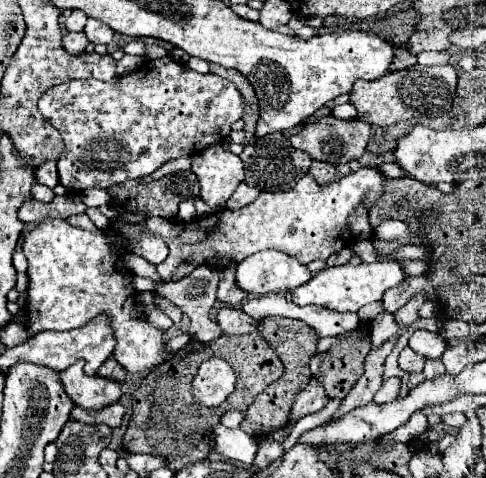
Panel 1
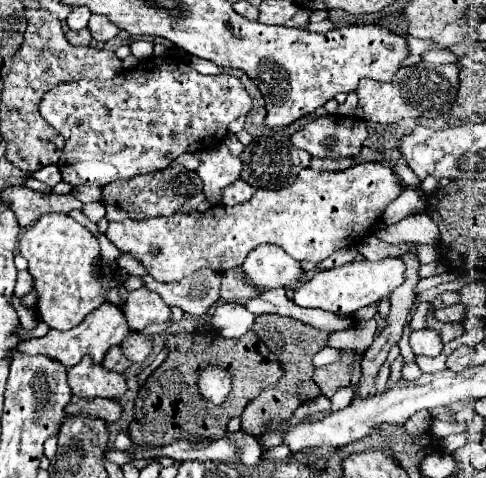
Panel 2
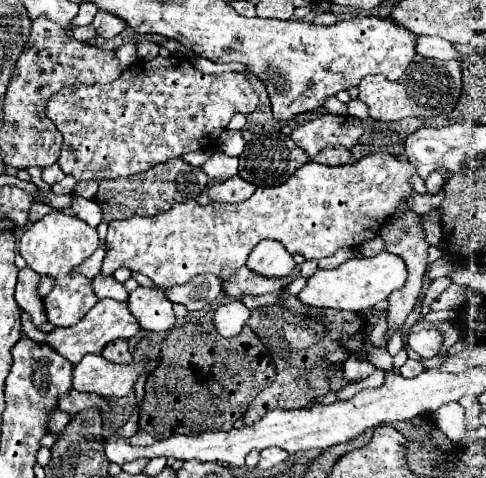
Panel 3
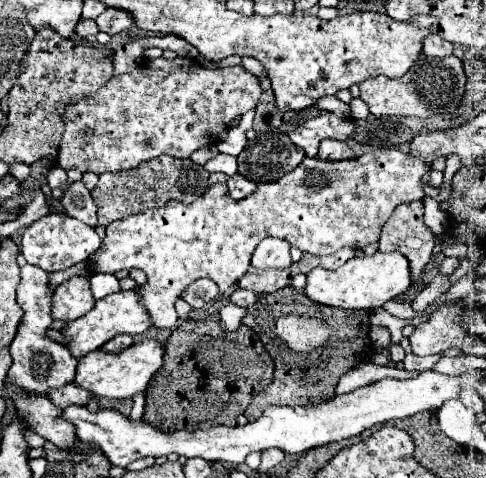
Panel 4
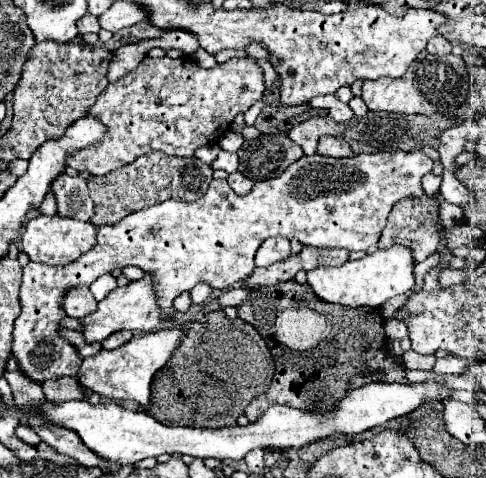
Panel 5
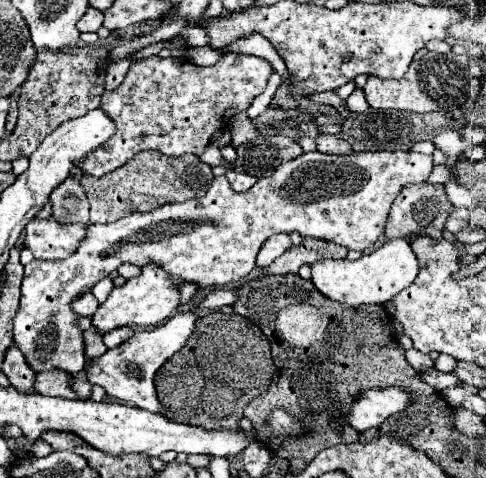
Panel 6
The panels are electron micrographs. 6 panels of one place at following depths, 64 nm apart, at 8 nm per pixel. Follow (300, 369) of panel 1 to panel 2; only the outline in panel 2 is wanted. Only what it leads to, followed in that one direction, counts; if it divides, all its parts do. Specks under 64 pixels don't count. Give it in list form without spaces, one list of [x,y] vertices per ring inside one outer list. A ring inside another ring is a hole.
[[[280,314],[256,316],[256,322],[254,322],[252,330],[270,348],[270,352],[278,358],[278,362],[282,366],[280,380],[274,386],[268,386],[266,390],[262,390],[262,394],[258,398],[254,398],[240,416],[242,430],[250,435],[259,436],[262,434],[260,432],[264,432],[266,429],[266,422],[270,422],[270,420],[289,420],[294,414],[294,410],[300,406],[300,402],[320,394],[320,386],[312,380],[312,374],[314,374],[312,358],[314,358],[316,352],[320,352],[322,348],[328,346],[330,332],[318,330],[314,326],[308,326],[308,324],[300,322],[300,320],[280,316]]]

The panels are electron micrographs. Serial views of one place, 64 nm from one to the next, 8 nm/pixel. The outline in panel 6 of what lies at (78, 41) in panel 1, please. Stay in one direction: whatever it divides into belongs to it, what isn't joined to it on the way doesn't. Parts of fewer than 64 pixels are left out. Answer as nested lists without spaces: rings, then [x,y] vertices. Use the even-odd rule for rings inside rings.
[[[88,6],[86,14],[78,20],[80,32],[96,32],[102,26],[102,12],[98,12],[94,6]]]

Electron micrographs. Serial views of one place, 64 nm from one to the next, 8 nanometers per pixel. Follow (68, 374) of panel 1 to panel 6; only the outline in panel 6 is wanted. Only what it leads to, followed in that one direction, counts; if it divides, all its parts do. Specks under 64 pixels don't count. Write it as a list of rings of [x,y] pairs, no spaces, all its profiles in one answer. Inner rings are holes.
[[[182,312],[182,314],[172,316],[164,324],[158,324],[156,328],[138,330],[132,338],[128,338],[118,348],[112,348],[104,356],[92,360],[92,364],[86,368],[88,380],[92,384],[102,386],[110,396],[114,396],[122,402],[130,402],[148,412],[168,414],[170,408],[166,404],[162,404],[156,394],[154,374],[168,358],[172,358],[176,352],[180,352],[186,346],[190,334],[196,328],[196,322],[198,322],[198,316],[194,312]]]

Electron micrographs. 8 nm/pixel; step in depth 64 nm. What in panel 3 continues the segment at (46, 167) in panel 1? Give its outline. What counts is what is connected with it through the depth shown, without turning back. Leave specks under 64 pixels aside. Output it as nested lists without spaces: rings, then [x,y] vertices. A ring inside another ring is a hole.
[[[54,164],[54,166],[48,166],[48,168],[44,168],[44,172],[42,172],[42,180],[46,182],[46,184],[56,184],[56,182],[60,182],[64,178],[64,172],[62,172],[62,168],[58,168],[58,164]]]

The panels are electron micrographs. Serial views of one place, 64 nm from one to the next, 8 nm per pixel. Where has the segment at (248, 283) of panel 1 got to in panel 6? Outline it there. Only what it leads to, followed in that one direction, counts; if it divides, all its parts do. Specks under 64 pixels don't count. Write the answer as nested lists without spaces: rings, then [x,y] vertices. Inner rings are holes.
[[[276,234],[276,236],[270,236],[270,238],[264,242],[264,248],[260,248],[258,258],[256,258],[256,264],[262,266],[262,268],[270,266],[270,264],[272,264],[278,256],[282,256],[290,246],[292,246],[290,234]]]

